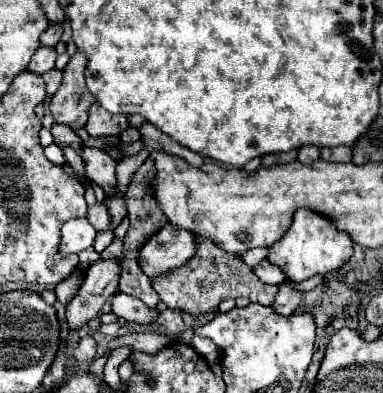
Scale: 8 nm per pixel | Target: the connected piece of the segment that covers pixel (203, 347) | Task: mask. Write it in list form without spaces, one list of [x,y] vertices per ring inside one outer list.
[[[193,336],[191,346],[207,360],[209,366],[213,366],[215,362],[219,362],[219,346],[215,346],[215,342],[211,342],[211,338],[201,338],[201,336]]]

